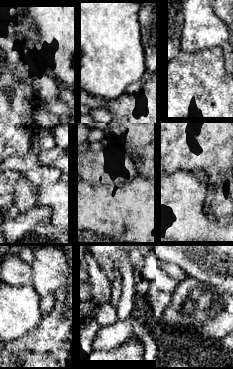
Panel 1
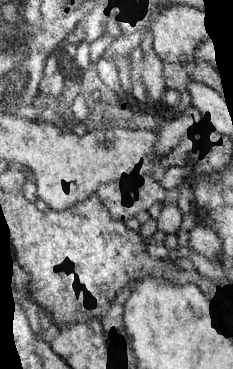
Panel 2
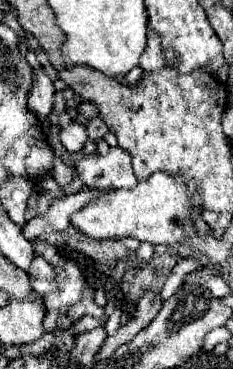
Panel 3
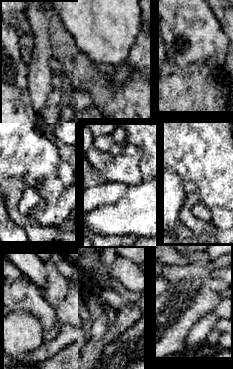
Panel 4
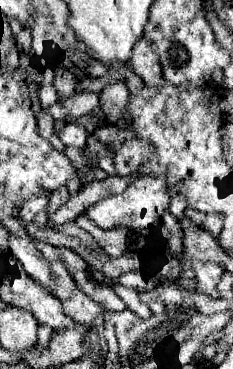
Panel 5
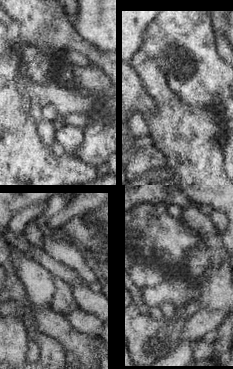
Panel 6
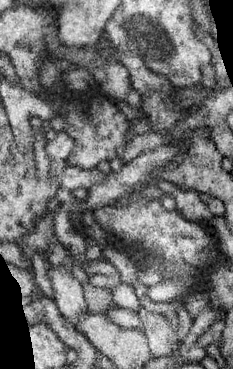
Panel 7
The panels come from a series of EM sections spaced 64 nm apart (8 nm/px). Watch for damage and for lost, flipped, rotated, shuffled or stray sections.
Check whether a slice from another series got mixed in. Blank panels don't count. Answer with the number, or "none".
none

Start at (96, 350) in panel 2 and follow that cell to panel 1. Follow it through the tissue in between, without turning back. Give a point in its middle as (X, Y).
(202, 30)

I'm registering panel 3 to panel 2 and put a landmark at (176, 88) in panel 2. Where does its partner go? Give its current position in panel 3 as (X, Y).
(35, 263)

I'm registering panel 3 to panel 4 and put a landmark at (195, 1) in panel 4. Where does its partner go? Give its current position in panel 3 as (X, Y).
(192, 13)

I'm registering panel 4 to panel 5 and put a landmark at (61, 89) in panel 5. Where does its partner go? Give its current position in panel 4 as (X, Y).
(63, 91)

